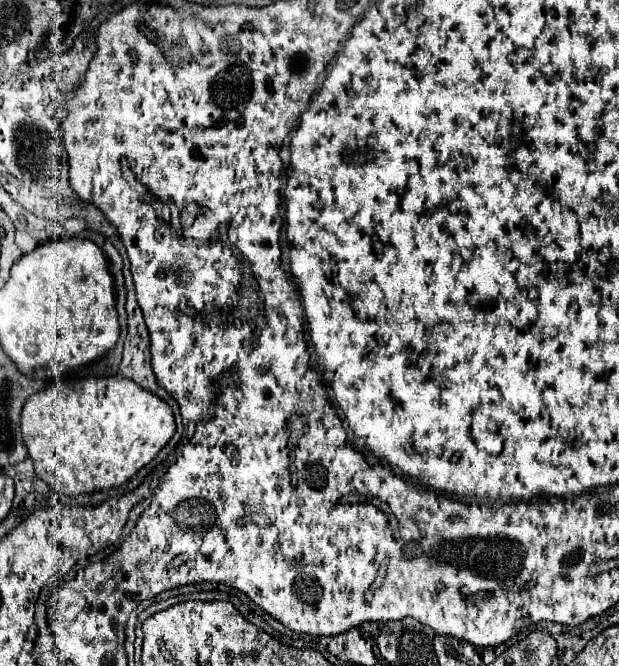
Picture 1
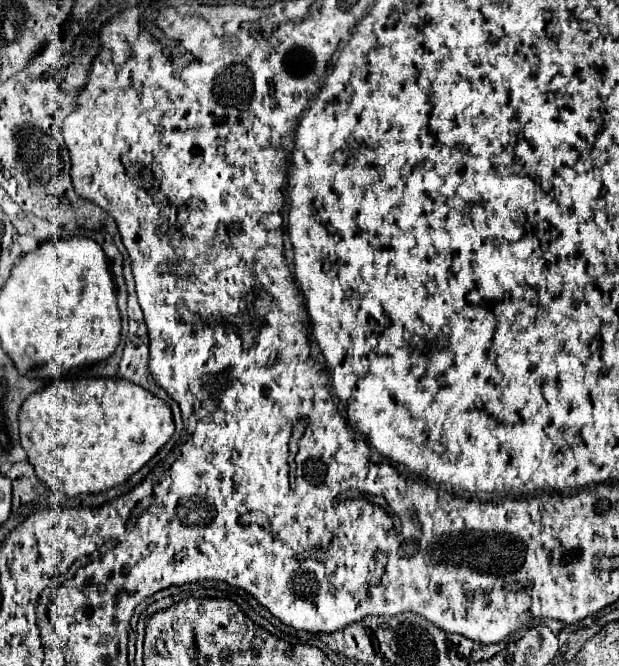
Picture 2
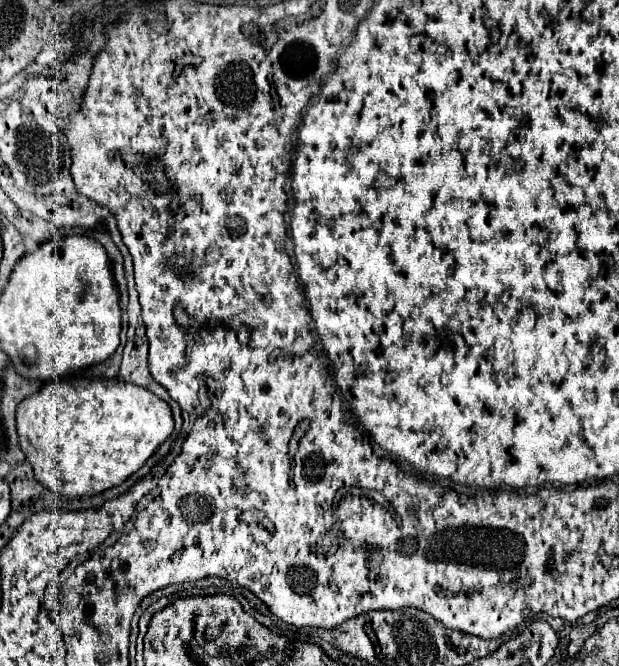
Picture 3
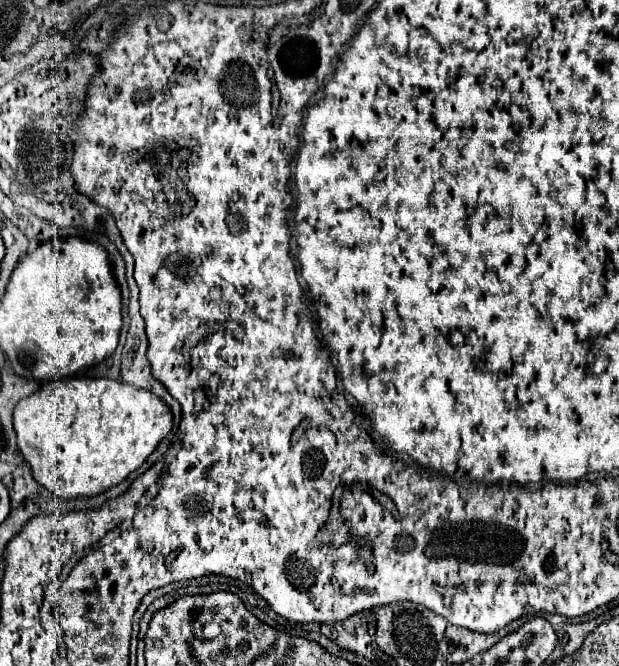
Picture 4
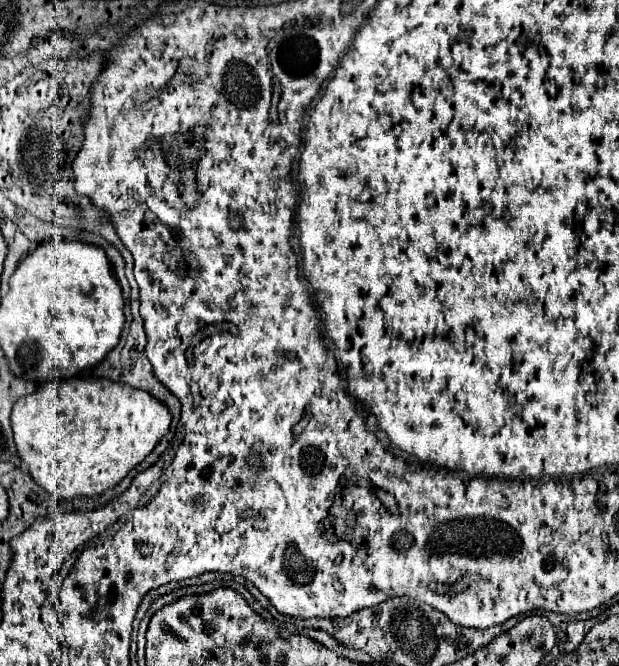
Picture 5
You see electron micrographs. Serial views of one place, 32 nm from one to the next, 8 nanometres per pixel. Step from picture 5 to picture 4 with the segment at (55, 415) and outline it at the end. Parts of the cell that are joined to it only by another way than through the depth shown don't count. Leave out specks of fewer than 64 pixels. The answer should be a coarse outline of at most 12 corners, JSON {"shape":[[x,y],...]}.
{"shape":[[108,378],[14,408],[38,484],[96,496],[142,466],[172,412]]}

